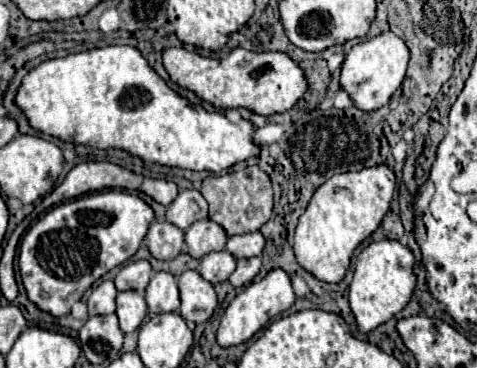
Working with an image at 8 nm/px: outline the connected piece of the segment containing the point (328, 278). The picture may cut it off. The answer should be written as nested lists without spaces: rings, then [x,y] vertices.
[[[388,166],[346,172],[326,180],[312,196],[306,212],[300,216],[294,234],[294,256],[298,264],[322,282],[342,282],[350,268],[354,250],[382,222],[390,208],[394,192],[394,172]]]

